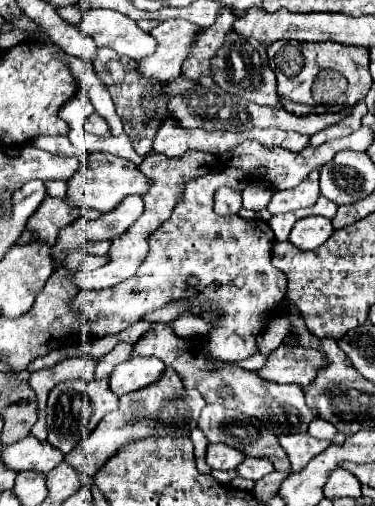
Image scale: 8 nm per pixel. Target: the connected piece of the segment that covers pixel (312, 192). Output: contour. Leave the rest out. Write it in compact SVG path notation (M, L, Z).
M312 170L306 180L302 180L296 188L290 190L278 190L272 194L270 204L266 206L270 214L280 214L280 212L290 212L306 206L314 206L316 200L320 198L318 190L318 170Z

